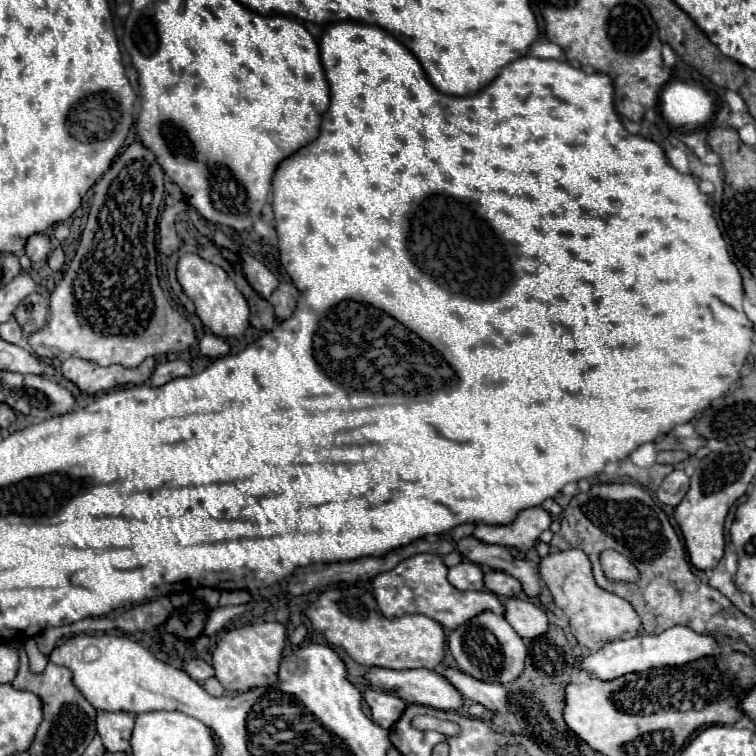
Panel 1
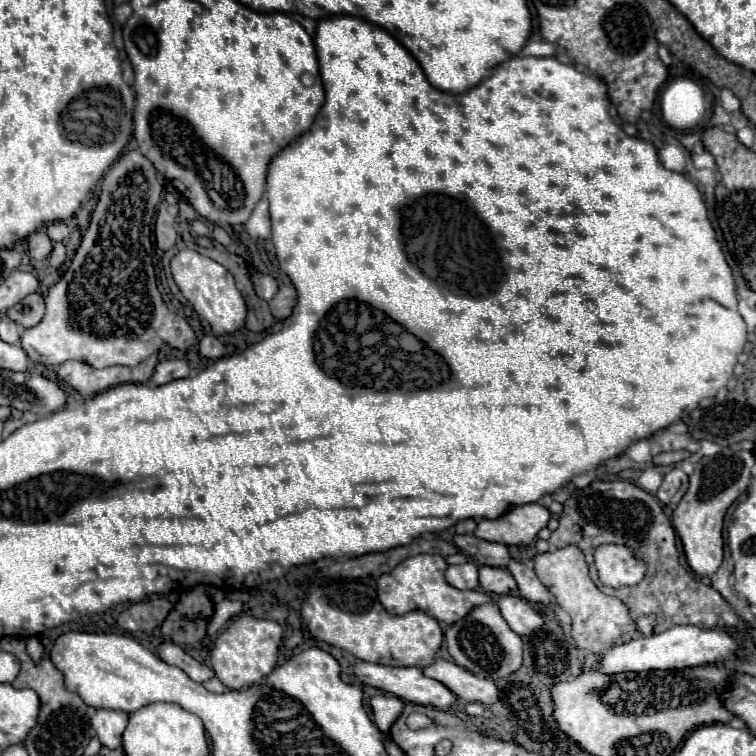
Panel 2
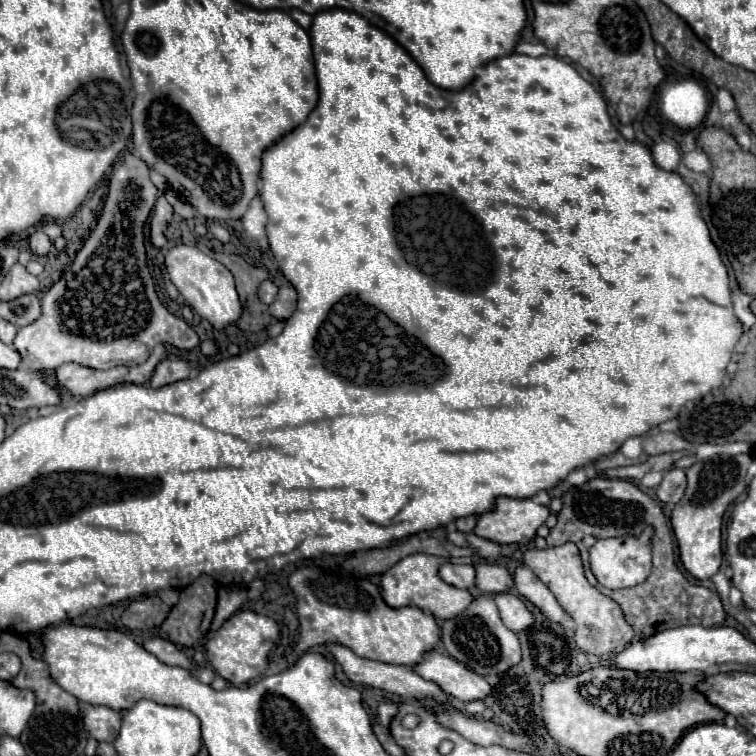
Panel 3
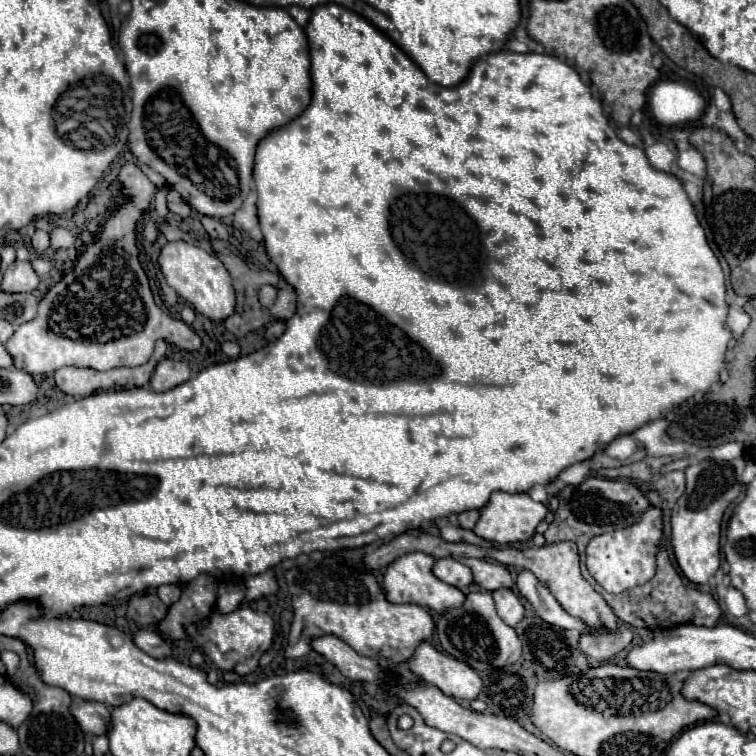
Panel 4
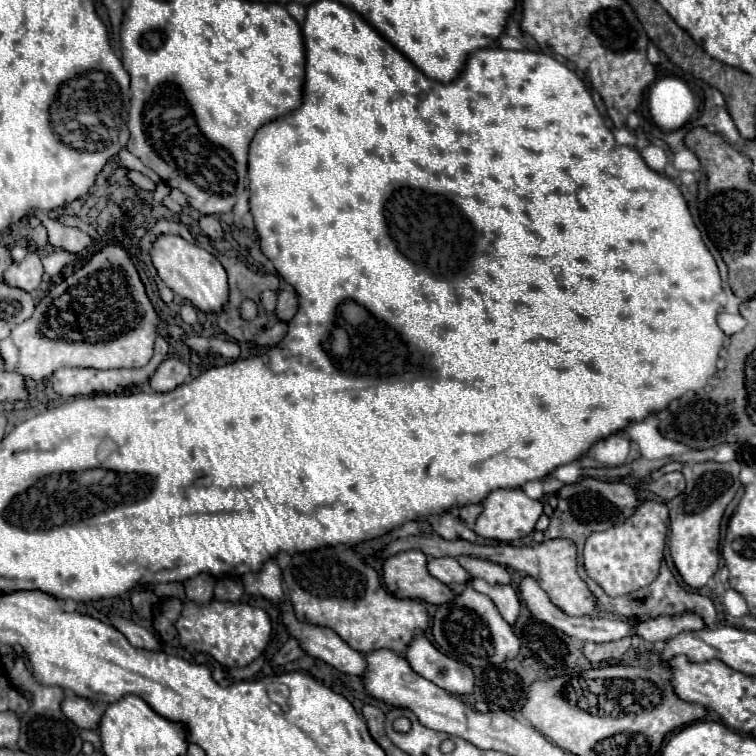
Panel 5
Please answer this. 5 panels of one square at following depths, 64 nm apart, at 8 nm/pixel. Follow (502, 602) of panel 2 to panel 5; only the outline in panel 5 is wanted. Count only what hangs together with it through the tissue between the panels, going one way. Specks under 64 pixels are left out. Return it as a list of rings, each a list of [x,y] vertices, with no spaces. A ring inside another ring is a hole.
[[[474,580],[474,588],[486,596],[492,598],[492,602],[496,604],[500,616],[508,622],[508,624],[514,624],[514,620],[518,618],[518,612],[520,612],[520,600],[518,600],[518,594],[516,590],[510,586],[510,584],[498,584],[498,586],[490,586],[482,580]]]

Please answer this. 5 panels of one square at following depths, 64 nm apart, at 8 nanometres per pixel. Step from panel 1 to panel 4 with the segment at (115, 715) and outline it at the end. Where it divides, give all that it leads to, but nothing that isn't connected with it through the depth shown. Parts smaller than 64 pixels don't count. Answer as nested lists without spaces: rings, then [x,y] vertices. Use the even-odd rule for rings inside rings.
[[[74,700],[70,704],[70,714],[74,714],[78,726],[82,726],[82,730],[86,734],[96,734],[102,736],[108,732],[108,724],[110,724],[110,708],[106,708],[100,702],[88,702],[88,700]]]

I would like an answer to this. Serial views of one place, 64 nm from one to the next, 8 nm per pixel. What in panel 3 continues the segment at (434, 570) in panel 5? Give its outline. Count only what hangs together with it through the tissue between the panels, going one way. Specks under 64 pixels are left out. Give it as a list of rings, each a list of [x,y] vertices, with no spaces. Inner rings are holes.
[[[444,562],[444,566],[440,566],[438,574],[440,574],[440,578],[444,578],[446,584],[452,584],[456,588],[472,588],[474,578],[476,578],[476,572],[472,566],[452,564],[452,562]]]

